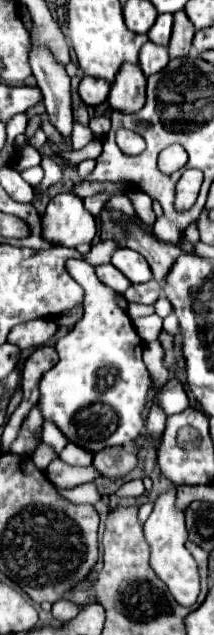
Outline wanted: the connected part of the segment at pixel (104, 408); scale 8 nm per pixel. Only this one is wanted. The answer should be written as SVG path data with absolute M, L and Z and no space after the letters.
M69 260L69 274L81 284L85 296L83 318L67 332L67 336L57 340L59 362L41 380L41 412L45 420L55 420L59 430L69 438L69 442L83 446L89 452L97 452L107 444L129 444L143 430L143 408L147 402L147 392L151 388L151 374L143 364L143 340L133 328L133 322L125 310L117 304L117 292L105 286L91 264L85 260Z

